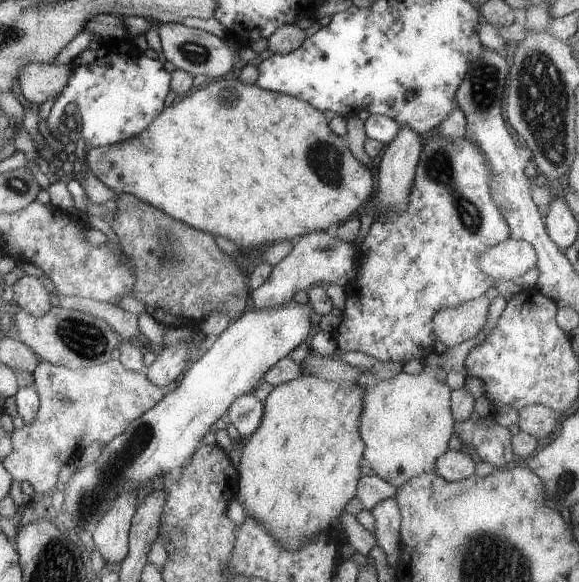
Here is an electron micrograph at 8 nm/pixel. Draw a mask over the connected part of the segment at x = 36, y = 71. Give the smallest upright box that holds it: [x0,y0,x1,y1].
[17,63,73,105]

